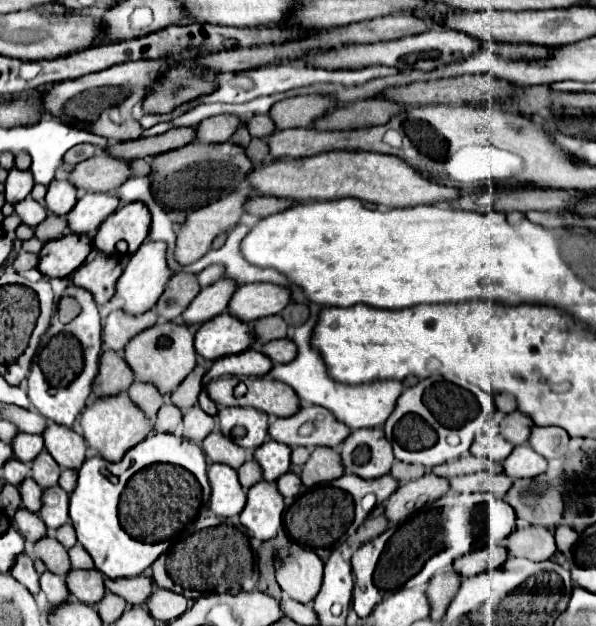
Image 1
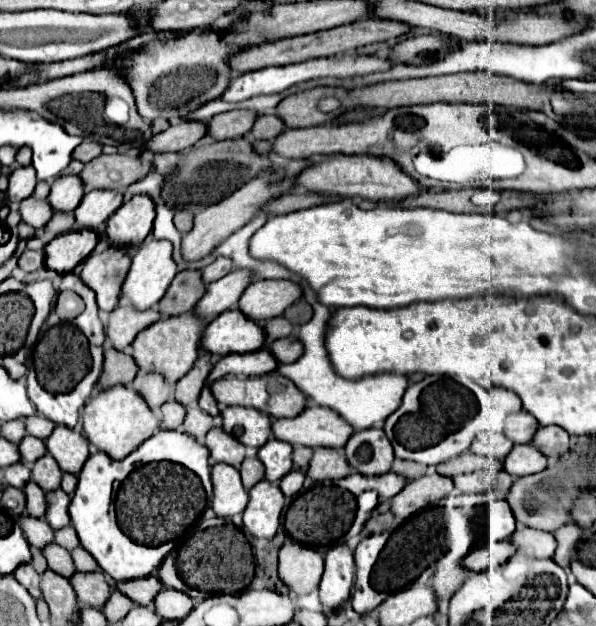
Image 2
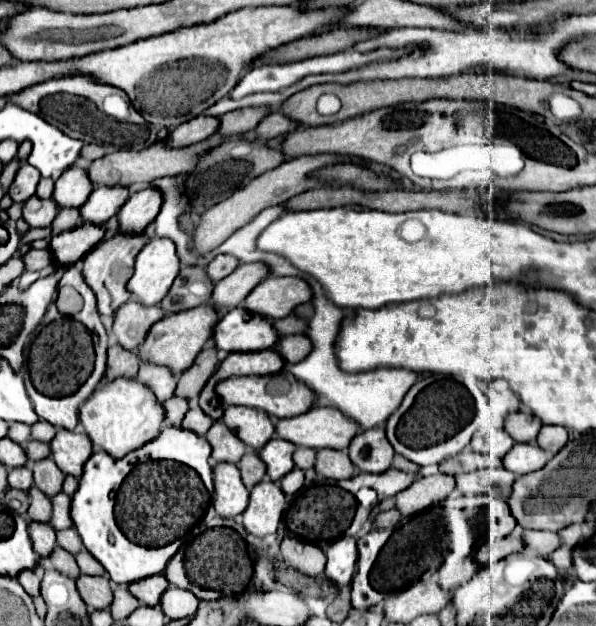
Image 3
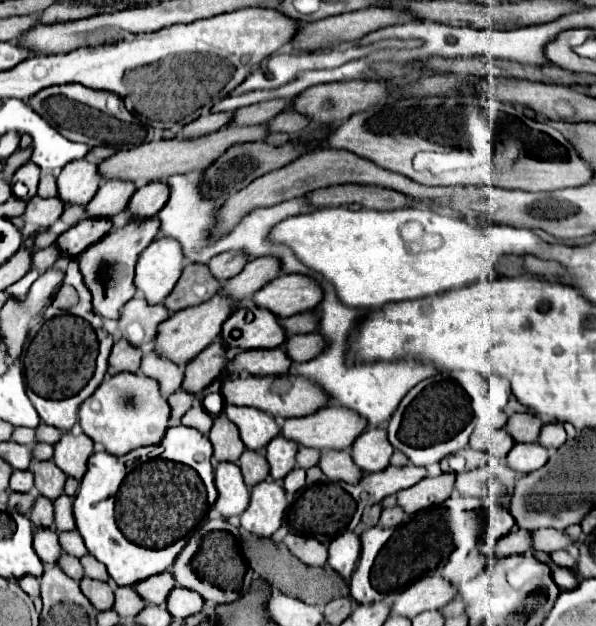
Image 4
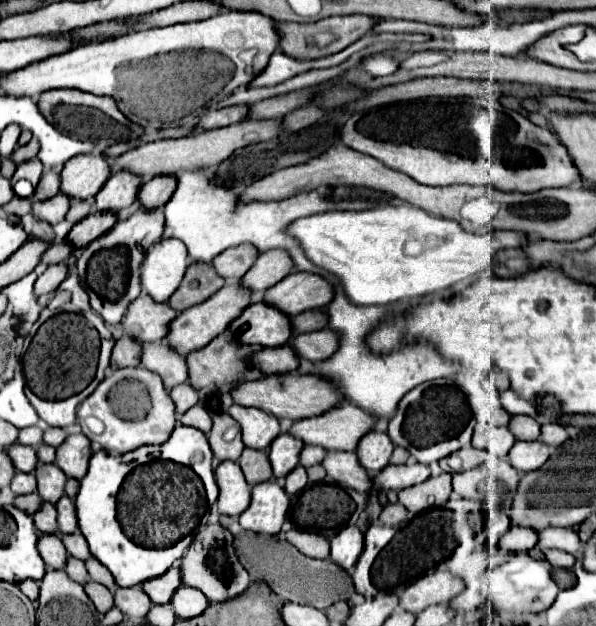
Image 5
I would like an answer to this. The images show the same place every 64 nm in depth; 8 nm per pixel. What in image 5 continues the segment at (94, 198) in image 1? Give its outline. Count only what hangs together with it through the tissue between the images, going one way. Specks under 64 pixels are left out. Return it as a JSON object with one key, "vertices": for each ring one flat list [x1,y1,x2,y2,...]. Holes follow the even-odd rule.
{"vertices":[[114,172,104,186,100,188,100,192,96,194,96,202,94,202,94,210,96,212,118,212,122,208,128,208,130,204,134,204,136,194,140,188,140,178,134,176,132,172]]}

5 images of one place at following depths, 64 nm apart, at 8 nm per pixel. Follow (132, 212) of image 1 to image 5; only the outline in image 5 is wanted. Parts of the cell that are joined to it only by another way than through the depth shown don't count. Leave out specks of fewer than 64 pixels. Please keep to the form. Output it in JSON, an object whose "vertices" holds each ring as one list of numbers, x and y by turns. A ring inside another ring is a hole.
{"vertices":[[156,176,140,186,138,202,144,210,156,210,170,200,174,190,176,190,174,176]]}

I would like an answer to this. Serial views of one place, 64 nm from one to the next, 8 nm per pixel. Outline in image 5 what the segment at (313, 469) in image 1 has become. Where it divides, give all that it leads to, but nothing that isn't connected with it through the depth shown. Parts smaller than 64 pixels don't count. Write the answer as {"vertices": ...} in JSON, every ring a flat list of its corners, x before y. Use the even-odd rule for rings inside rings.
{"vertices":[[326,452,322,466,328,478,338,482,340,486,348,486,360,492,368,492,372,488,372,482,366,470,358,464,354,452]]}

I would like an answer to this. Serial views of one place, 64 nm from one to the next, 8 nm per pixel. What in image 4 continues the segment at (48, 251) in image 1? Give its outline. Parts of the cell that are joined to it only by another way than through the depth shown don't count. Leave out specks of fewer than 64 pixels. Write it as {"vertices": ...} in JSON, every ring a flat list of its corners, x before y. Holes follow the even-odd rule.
{"vertices":[[86,218,82,222,78,222,76,226,72,226,70,230,66,230,64,234,60,234,58,240,56,240,56,244,58,244,58,248,60,248,62,254,66,254,70,258,76,258,88,246,92,246,94,242,98,242,100,238,104,238,110,228,112,228,110,220]]}

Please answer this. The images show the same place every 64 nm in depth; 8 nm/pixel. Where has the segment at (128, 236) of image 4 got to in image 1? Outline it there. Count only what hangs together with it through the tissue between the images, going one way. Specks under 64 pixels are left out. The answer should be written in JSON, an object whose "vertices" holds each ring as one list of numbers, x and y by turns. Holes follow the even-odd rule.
{"vertices":[[96,254,92,262,84,262,70,276,70,282,78,288,92,292,96,304,106,304,114,296,114,284,120,274,122,274,122,264,116,258]]}

